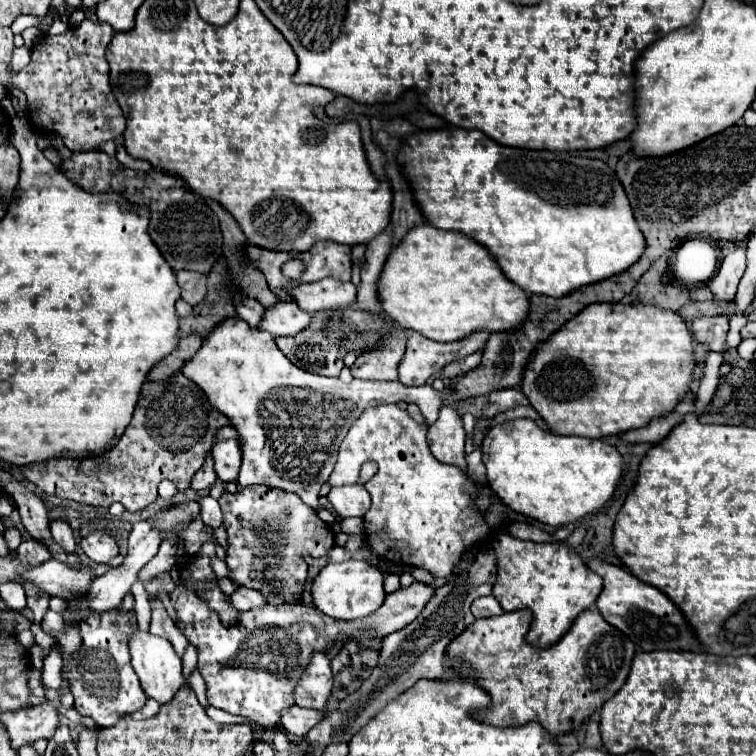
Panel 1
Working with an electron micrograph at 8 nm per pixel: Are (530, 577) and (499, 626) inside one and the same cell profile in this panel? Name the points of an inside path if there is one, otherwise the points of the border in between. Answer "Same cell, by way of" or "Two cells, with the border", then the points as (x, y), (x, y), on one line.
Two cells, with the border (504, 612), (519, 609), (531, 611), (533, 622), (525, 637), (526, 642), (541, 649), (551, 647)

